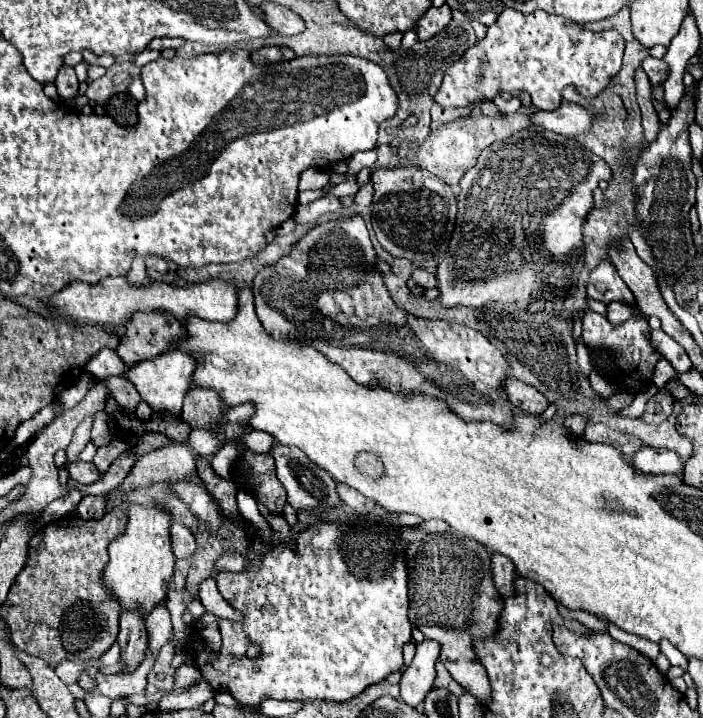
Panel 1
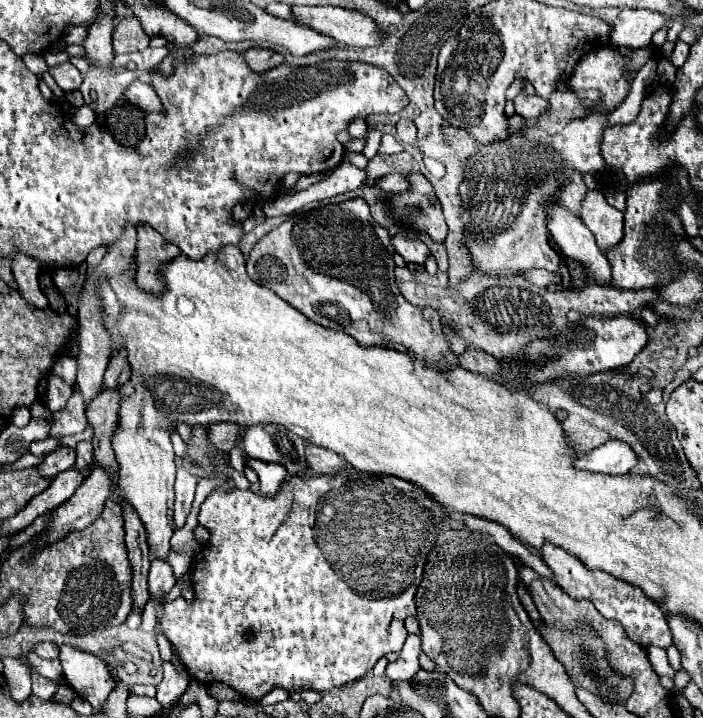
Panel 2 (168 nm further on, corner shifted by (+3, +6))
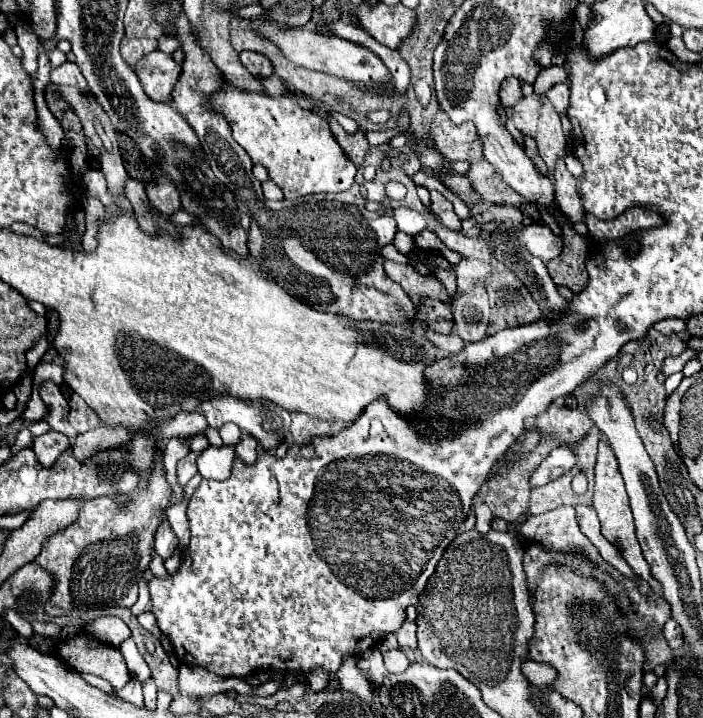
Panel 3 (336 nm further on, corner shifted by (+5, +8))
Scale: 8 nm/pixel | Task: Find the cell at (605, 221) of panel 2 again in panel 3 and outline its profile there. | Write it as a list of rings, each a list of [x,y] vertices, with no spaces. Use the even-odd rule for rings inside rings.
[[[557,160],[551,180],[555,182],[555,200],[559,202],[563,214],[567,214],[567,218],[571,218],[571,222],[583,222],[585,210],[581,206],[579,180],[569,174],[563,160]]]

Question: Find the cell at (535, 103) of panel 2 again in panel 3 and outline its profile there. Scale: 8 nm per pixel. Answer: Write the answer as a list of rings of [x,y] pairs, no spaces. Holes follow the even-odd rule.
[[[507,78],[503,86],[499,88],[499,100],[503,106],[511,108],[517,100],[521,100],[521,88],[519,88],[519,78]]]

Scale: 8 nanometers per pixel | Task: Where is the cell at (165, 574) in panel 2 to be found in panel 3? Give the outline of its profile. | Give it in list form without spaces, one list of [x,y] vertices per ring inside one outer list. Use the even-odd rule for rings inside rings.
[[[161,522],[159,530],[155,534],[155,552],[165,560],[173,554],[173,550],[177,548],[177,536],[171,530],[169,522]]]

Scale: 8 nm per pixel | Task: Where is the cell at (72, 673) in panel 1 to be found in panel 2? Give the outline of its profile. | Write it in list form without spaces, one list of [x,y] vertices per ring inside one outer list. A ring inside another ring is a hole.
[[[41,642],[35,652],[37,652],[37,656],[43,658],[43,660],[55,660],[55,658],[59,656],[59,646],[55,646],[55,644],[51,644],[51,642]]]

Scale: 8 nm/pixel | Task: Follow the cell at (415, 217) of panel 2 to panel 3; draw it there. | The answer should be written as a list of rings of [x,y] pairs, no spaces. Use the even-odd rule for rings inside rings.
[[[429,190],[431,192],[431,210],[437,214],[437,218],[439,218],[439,222],[445,226],[445,228],[449,228],[449,230],[453,230],[453,232],[459,232],[461,230],[461,220],[459,220],[459,216],[453,212],[453,206],[451,206],[451,202],[443,196],[443,194],[439,194],[437,190]]]

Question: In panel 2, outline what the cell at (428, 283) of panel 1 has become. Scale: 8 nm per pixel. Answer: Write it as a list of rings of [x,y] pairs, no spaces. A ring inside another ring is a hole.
[[[395,238],[393,240],[395,250],[403,256],[407,264],[419,264],[423,266],[425,260],[429,258],[429,248],[421,240],[407,240],[407,238]]]

